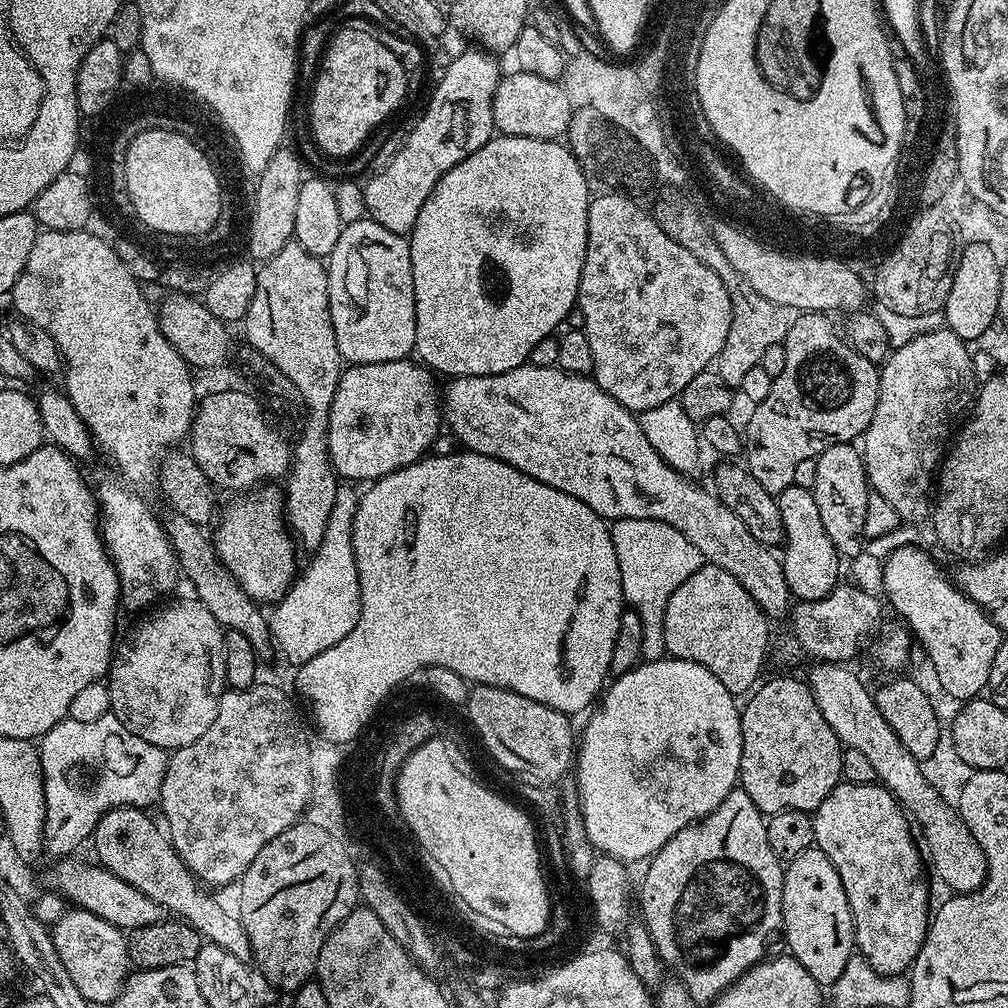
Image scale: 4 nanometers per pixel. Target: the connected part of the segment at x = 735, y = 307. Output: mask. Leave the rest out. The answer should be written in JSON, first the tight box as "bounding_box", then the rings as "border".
{"bounding_box":[650,191,798,389],"border":[[[667,191],[664,195],[654,196],[652,202],[650,211],[652,217],[658,222],[658,226],[662,226],[662,230],[666,230],[666,234],[670,234],[670,238],[674,238],[678,246],[690,250],[690,254],[694,254],[698,262],[706,262],[706,266],[710,266],[710,270],[714,270],[714,274],[722,278],[730,294],[732,303],[730,334],[726,334],[726,342],[714,361],[714,368],[728,383],[729,388],[739,389],[742,377],[749,370],[754,370],[754,366],[760,364],[765,351],[770,346],[784,343],[786,334],[792,323],[796,321],[798,313],[795,308],[778,306],[778,302],[770,302],[770,298],[762,298],[762,294],[758,294],[758,290],[754,290],[754,286],[750,286],[750,282],[746,282],[746,278],[742,278],[742,274],[738,274],[738,270],[730,266],[726,254],[722,254],[722,249],[715,241],[706,221],[698,217],[693,208],[689,207],[688,200],[685,200],[684,196],[677,195],[677,192]]]}

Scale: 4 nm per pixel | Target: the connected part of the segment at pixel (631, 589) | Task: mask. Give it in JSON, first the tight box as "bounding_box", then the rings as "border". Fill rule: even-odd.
{"bounding_box":[611,520,706,661],"border":[[[617,520],[611,525],[614,554],[618,558],[624,599],[631,611],[642,618],[641,657],[645,661],[659,660],[664,651],[664,619],[670,594],[690,578],[706,561],[704,556],[674,526],[657,520]]]}

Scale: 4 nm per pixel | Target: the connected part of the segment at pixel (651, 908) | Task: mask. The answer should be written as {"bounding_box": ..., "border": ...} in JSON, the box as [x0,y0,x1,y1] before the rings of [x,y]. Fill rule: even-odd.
{"bounding_box":[639,786,785,1006],"border":[[[737,786],[732,789],[730,794],[726,794],[726,798],[722,798],[720,805],[710,815],[678,830],[678,834],[674,834],[674,838],[670,838],[670,842],[666,842],[666,846],[662,846],[655,856],[647,861],[646,867],[648,869],[644,872],[644,881],[640,884],[639,919],[648,927],[648,933],[652,935],[652,941],[661,963],[669,973],[674,974],[675,979],[684,983],[693,1003],[697,1006],[711,1005],[712,1001],[720,993],[726,991],[739,976],[749,972],[752,967],[769,955],[768,947],[771,946],[775,936],[777,939],[784,922],[782,890],[784,889],[785,865],[774,854],[774,850],[770,850],[770,842],[766,842],[766,817],[763,812],[758,810],[758,806],[754,806],[754,802],[750,802],[750,794],[746,794],[743,788]]]}

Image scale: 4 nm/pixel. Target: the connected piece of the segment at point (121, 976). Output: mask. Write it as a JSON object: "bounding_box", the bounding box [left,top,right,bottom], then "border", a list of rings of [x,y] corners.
{"bounding_box":[50,907,130,1006],"border":[[[79,907],[65,911],[50,929],[54,950],[58,952],[62,966],[88,1003],[92,1006],[109,1004],[124,989],[124,982],[130,975],[127,935],[98,914]]]}

